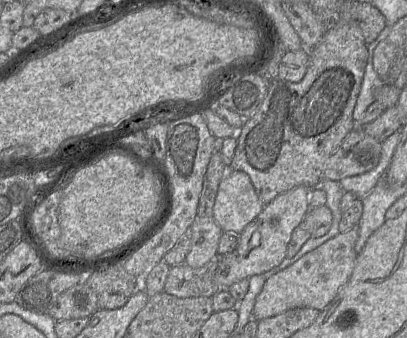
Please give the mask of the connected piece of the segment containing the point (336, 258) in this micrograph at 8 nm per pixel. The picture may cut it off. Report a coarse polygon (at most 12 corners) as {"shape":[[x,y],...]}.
{"shape":[[357,226],[271,276],[253,318],[322,311],[355,267]]}

